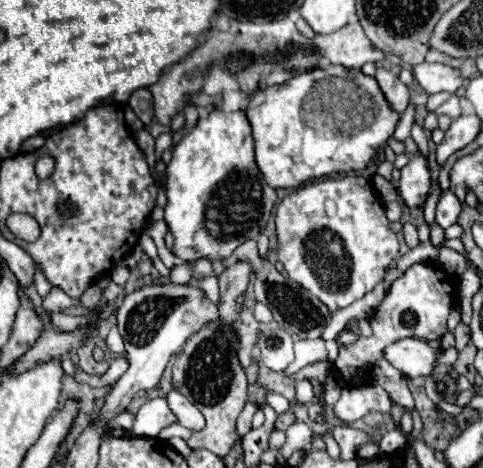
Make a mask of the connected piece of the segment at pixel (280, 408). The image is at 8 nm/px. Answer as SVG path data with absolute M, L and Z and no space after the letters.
M270 393L270 395L266 395L266 401L268 401L268 405L276 411L276 415L282 415L282 413L286 413L286 411L290 409L290 403L288 403L282 395Z

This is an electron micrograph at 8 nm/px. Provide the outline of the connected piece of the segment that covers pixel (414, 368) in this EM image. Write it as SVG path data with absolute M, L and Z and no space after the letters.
M402 339L384 349L386 361L412 379L432 375L440 355L440 347L432 347L420 339Z

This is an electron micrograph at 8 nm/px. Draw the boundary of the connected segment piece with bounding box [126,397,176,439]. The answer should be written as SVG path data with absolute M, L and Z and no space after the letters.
M158 397L158 399L148 399L140 411L134 417L134 425L132 429L126 431L126 435L130 437L156 437L160 433L160 429L172 425L176 421L176 417L172 415L166 399Z

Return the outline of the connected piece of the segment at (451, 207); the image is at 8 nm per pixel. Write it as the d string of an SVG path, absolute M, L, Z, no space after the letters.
M444 191L438 199L438 205L436 205L436 223L446 229L450 225L456 223L458 215L460 215L460 201L456 199L456 195L452 195L452 191Z

